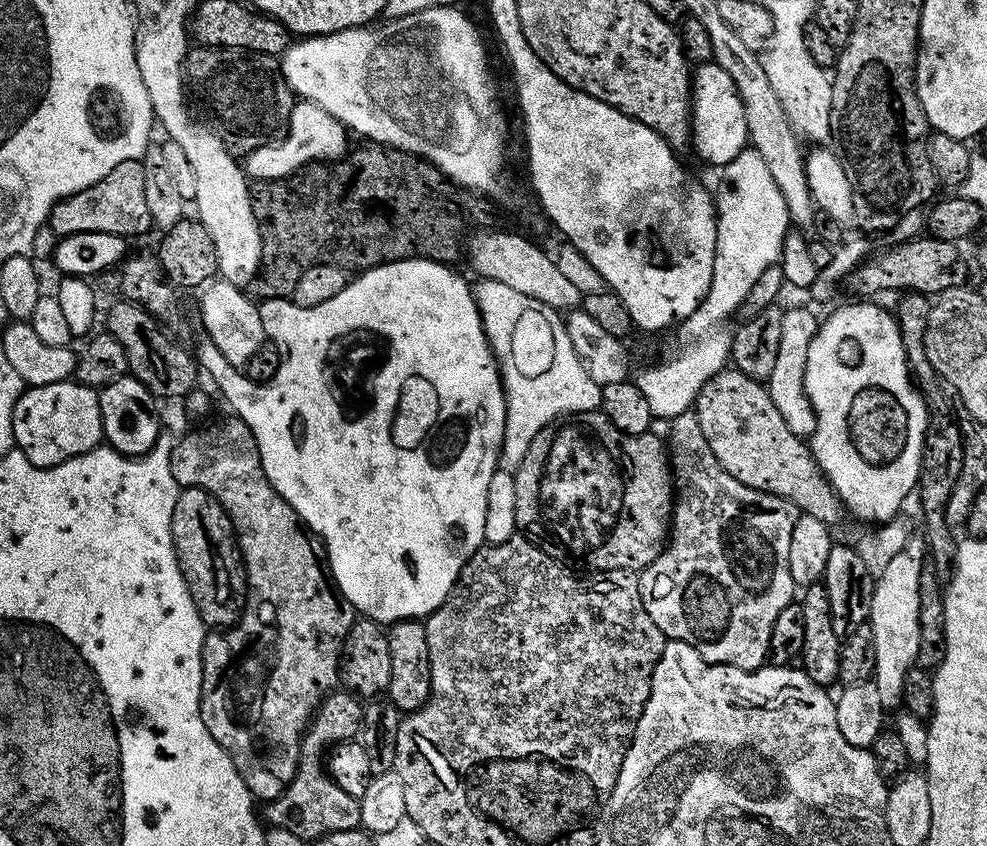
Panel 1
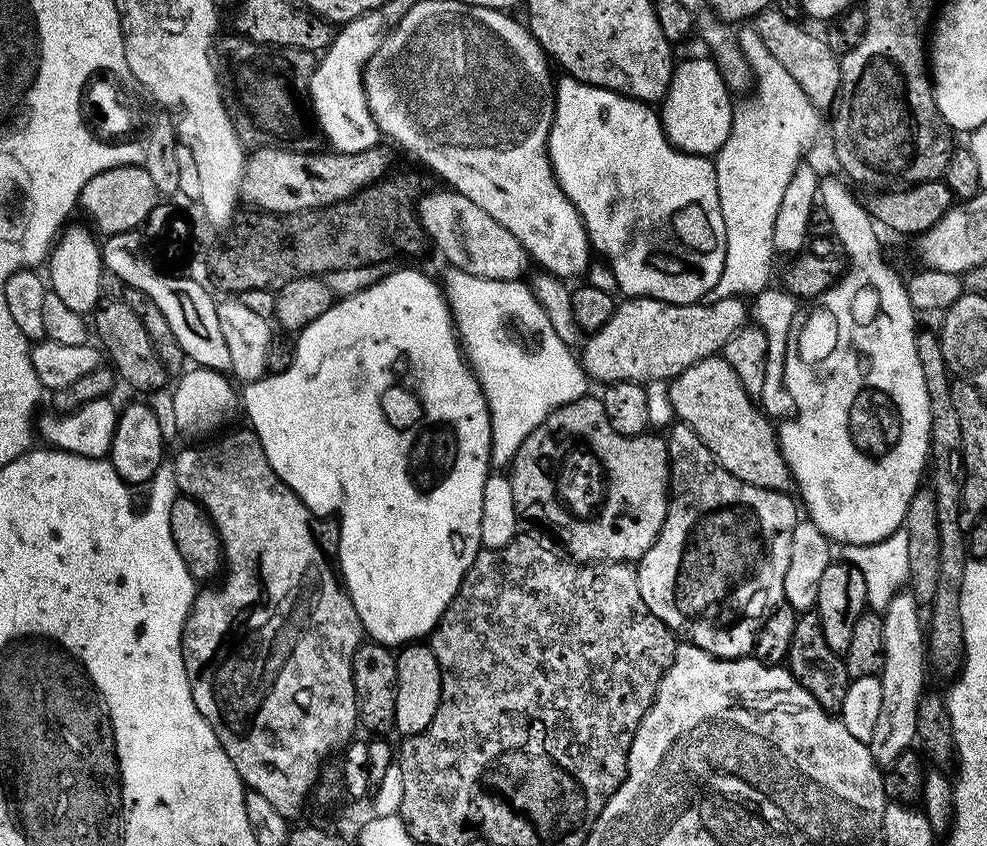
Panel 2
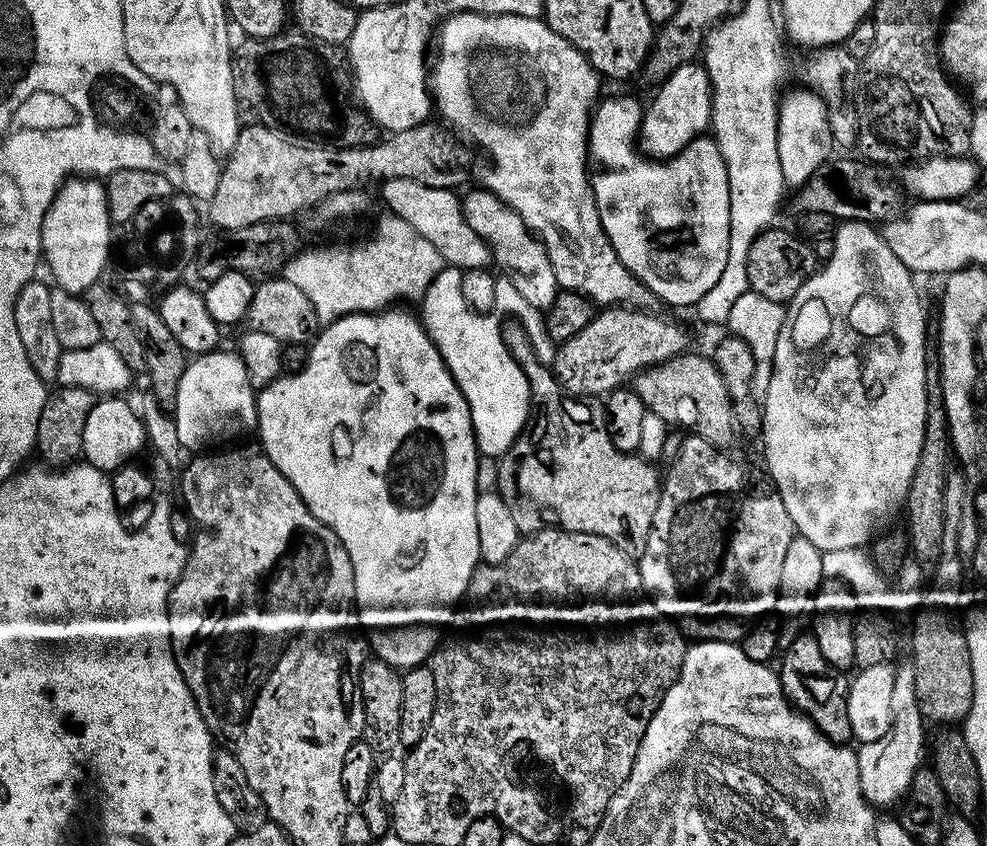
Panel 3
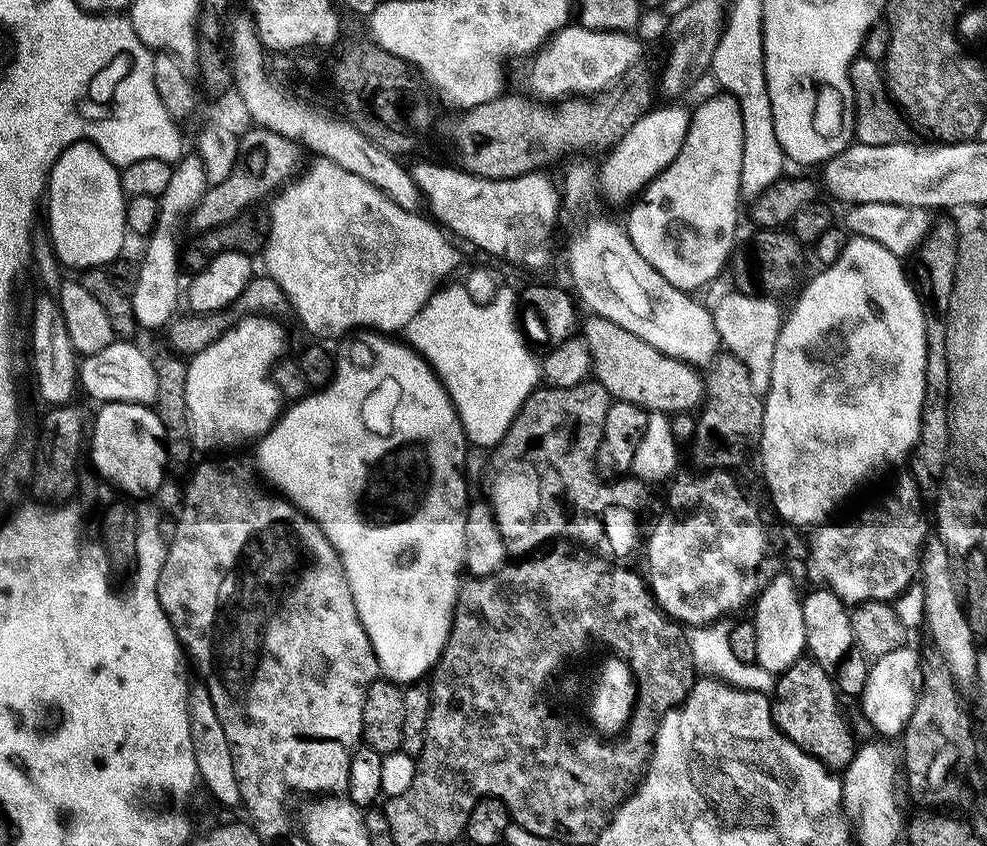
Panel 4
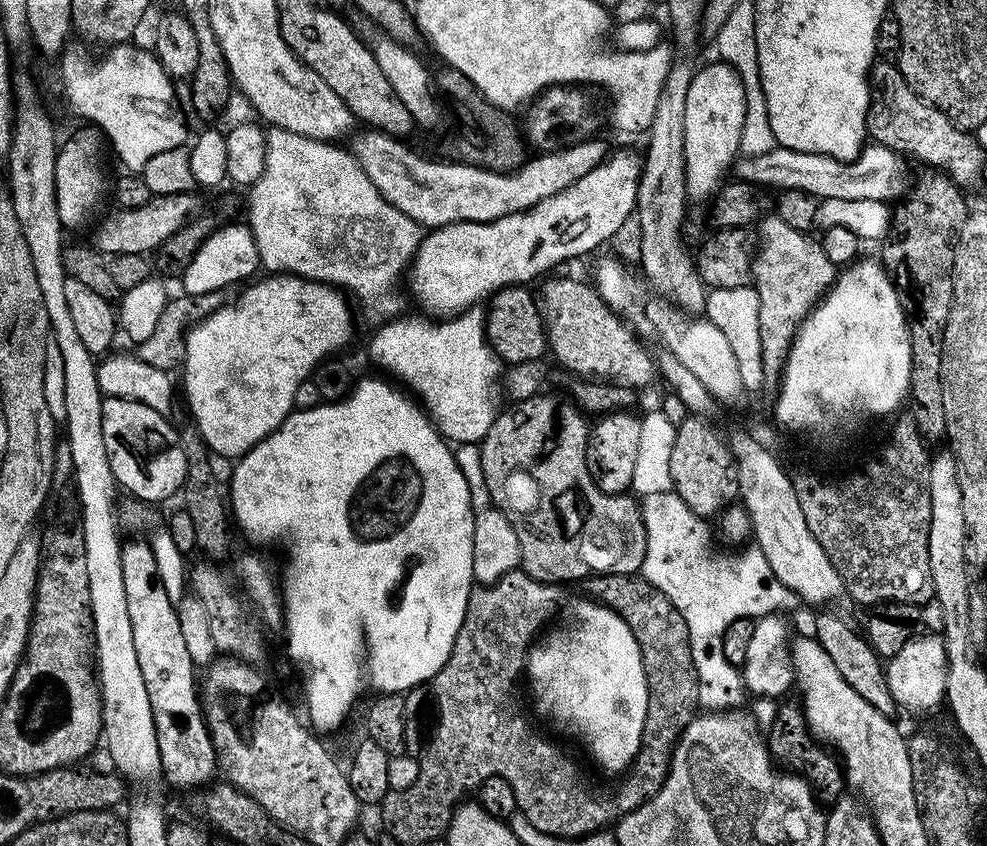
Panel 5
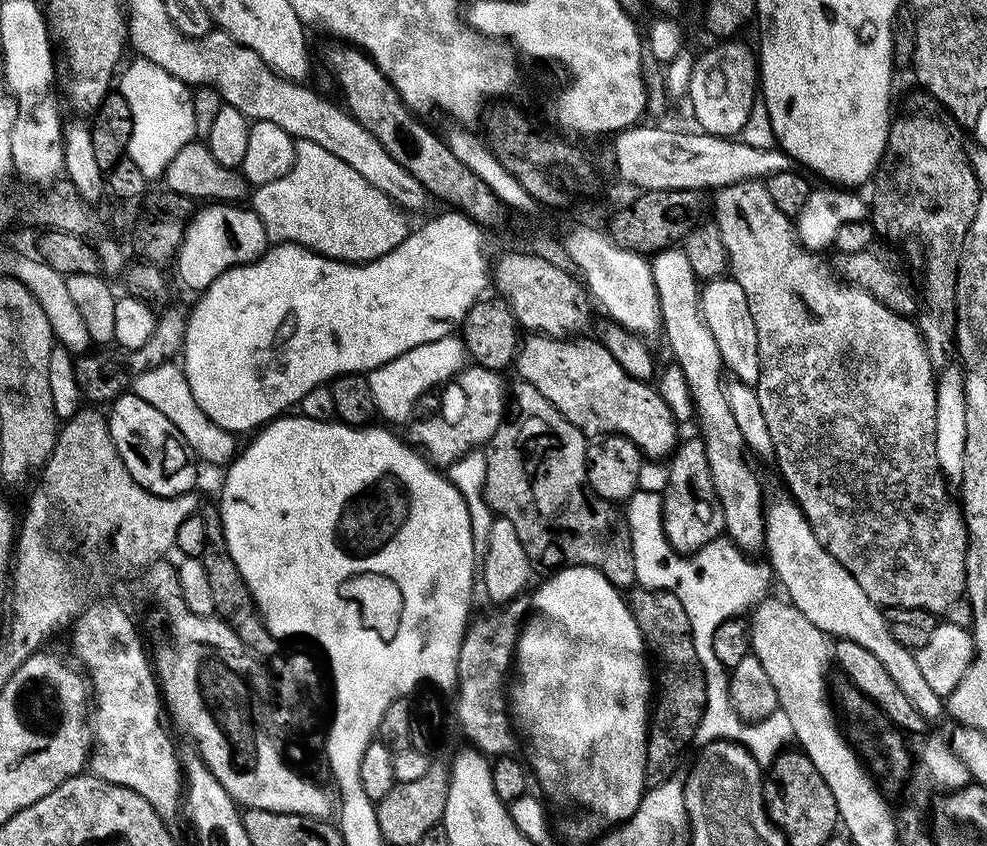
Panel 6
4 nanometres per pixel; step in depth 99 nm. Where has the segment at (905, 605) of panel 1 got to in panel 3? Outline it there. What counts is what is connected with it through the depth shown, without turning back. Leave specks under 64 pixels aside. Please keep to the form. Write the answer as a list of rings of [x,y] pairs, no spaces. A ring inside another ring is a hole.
[[[902,666],[896,668],[896,677],[894,678],[894,698],[892,699],[892,725],[890,730],[886,730],[886,734],[882,734],[882,738],[878,738],[874,742],[869,744],[860,744],[858,751],[856,752],[856,757],[858,758],[858,772],[860,774],[860,785],[862,786],[862,792],[864,794],[864,799],[868,801],[869,804],[873,806],[881,806],[880,804],[896,804],[899,805],[901,801],[905,799],[908,795],[908,788],[912,784],[912,779],[914,774],[921,768],[922,761],[925,758],[926,750],[924,754],[924,728],[926,729],[926,721],[920,714],[920,707],[918,706],[918,698],[916,697],[916,691],[914,690],[914,670],[910,666]]]

